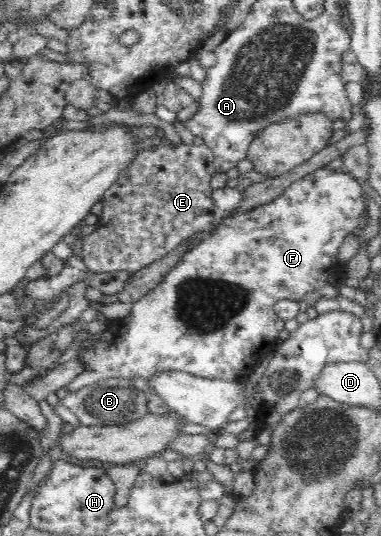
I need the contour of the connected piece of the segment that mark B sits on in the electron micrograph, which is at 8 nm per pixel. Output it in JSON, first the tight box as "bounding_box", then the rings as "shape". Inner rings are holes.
{"bounding_box":[61,377,149,426],"shape":[[[112,377],[101,379],[77,393],[69,393],[61,401],[79,419],[83,426],[129,426],[148,415],[149,397],[131,384],[131,379]]]}

